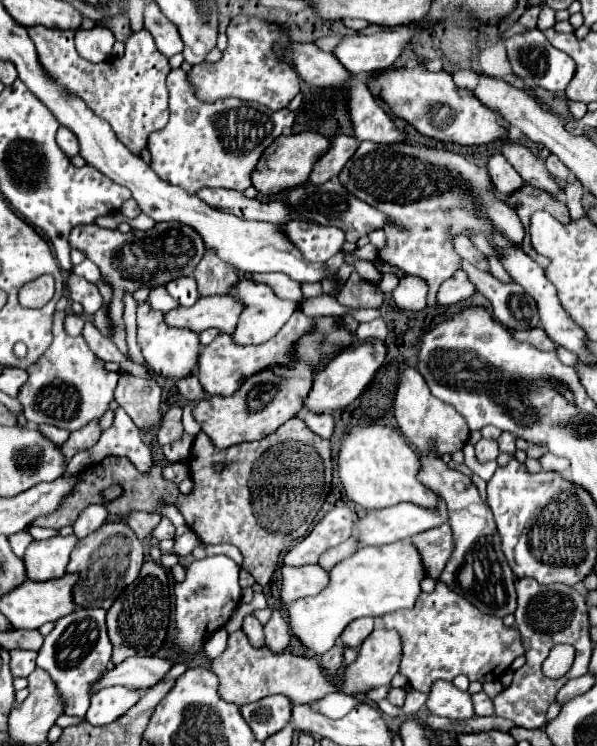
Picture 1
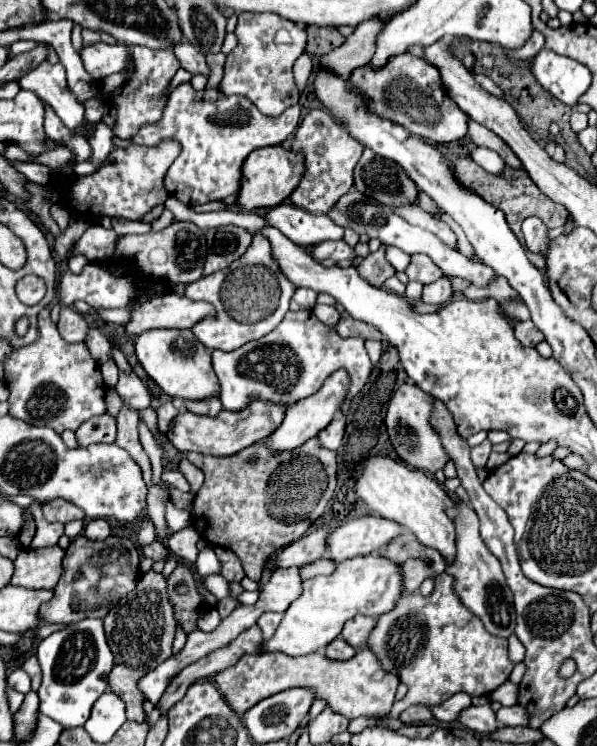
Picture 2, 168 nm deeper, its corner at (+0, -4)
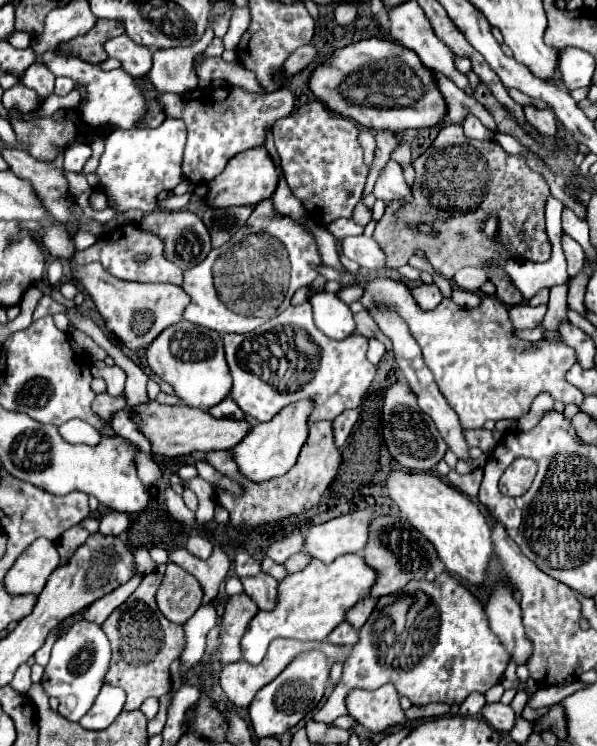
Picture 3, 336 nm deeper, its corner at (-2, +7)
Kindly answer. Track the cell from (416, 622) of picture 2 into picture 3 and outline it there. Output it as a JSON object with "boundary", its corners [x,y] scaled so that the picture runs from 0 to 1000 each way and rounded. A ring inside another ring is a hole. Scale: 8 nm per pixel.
{"boundary":[[[750,767],[730,772],[730,777],[690,777],[670,794],[633,802],[623,826],[600,847],[600,863],[586,871],[583,885],[576,887],[576,901],[559,928],[546,938],[546,944],[526,957],[529,968],[553,971],[566,960],[580,954],[580,933],[593,922],[630,925],[650,914],[657,914],[670,933],[680,933],[693,946],[714,946],[720,941],[747,941],[747,944],[774,944],[791,928],[817,928],[824,920],[841,914],[844,898],[851,893],[851,877],[838,863],[834,853],[814,836],[814,823],[801,802],[777,788],[764,775]]]}

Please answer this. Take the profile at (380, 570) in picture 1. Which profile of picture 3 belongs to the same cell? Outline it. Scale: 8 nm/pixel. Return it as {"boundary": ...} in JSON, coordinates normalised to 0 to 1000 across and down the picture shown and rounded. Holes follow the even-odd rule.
{"boundary":[[[576,743],[553,756],[519,751],[509,764],[479,772],[476,780],[466,783],[462,815],[432,818],[432,823],[419,831],[402,858],[405,882],[415,890],[432,890],[459,855],[492,855],[506,861],[546,858],[546,853],[576,831],[580,818],[606,804],[626,780],[630,767],[613,759],[600,743]]]}

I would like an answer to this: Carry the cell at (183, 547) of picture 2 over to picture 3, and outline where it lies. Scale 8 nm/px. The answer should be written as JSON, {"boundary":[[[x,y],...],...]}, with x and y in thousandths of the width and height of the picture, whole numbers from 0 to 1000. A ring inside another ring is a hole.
{"boundary":[[[322,716],[315,729],[312,729],[312,735],[315,735],[318,743],[332,745],[335,751],[345,751],[355,743],[355,729],[342,718],[335,718],[335,716]]]}

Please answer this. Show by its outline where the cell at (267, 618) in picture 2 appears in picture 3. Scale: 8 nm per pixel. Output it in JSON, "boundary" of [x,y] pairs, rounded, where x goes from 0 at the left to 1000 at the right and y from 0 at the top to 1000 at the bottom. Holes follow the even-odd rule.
{"boundary":[[[432,767],[429,772],[409,772],[402,777],[405,777],[405,786],[409,786],[409,794],[415,794],[415,799],[429,804],[436,818],[442,818],[442,815],[456,818],[459,815],[466,780],[456,772]]]}

